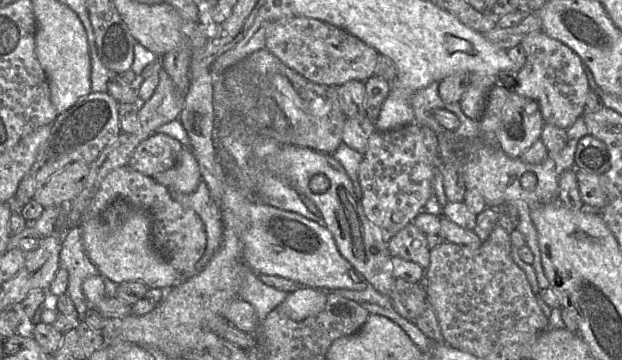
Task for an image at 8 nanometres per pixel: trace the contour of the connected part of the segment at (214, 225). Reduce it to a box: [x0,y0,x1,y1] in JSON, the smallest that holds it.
[169,180,223,279]

